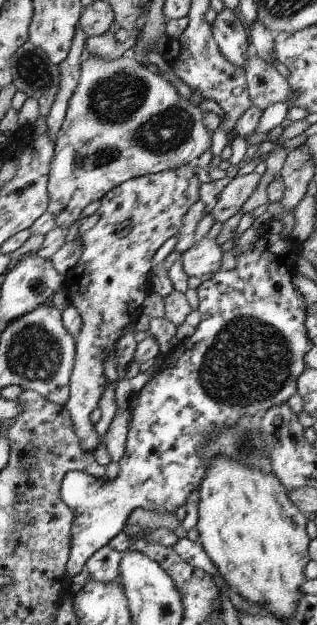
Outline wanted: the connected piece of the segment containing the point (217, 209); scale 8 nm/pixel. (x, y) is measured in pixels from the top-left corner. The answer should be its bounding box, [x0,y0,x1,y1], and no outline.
[210,171,261,224]

